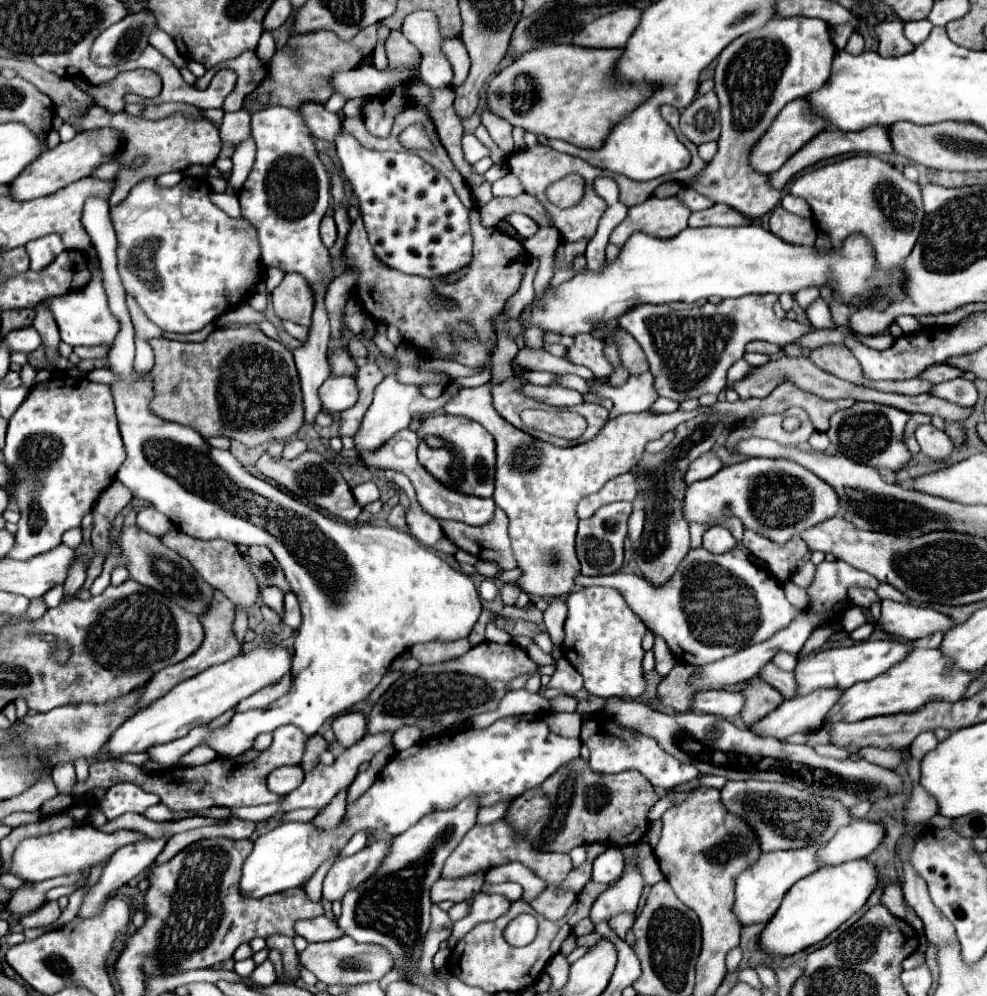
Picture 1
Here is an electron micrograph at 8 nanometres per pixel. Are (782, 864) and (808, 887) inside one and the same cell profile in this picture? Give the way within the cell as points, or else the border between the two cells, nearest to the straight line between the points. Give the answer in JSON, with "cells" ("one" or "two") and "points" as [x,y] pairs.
{"cells":"two","points":[[764,924],[773,917],[773,914],[776,914],[784,895],[793,887],[793,884],[802,880],[805,876],[813,874],[818,869]]}

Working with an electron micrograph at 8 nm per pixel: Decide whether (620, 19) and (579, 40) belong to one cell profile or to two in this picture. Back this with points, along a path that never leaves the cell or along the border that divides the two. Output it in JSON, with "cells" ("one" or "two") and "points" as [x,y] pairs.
{"cells":"one","points":[[608,35]]}

